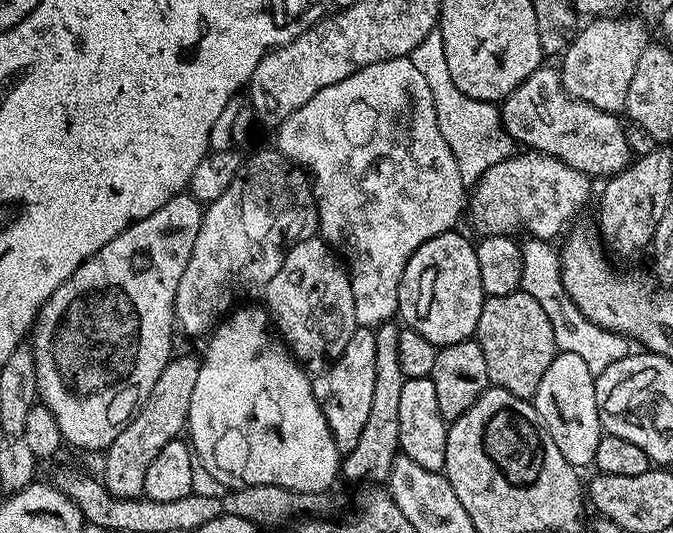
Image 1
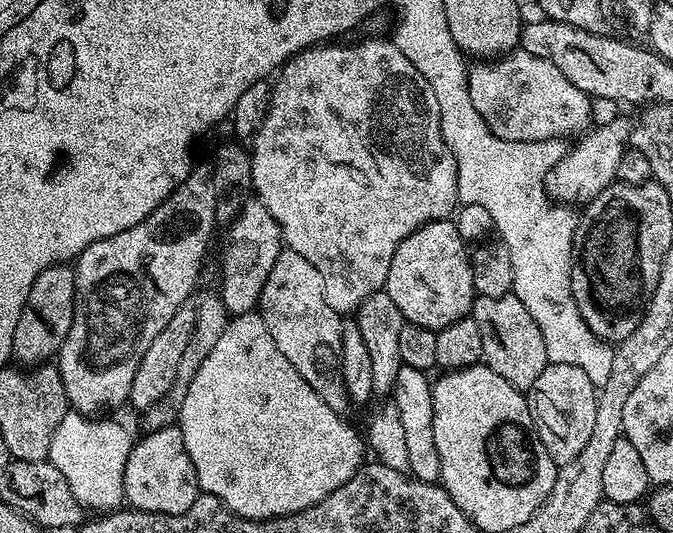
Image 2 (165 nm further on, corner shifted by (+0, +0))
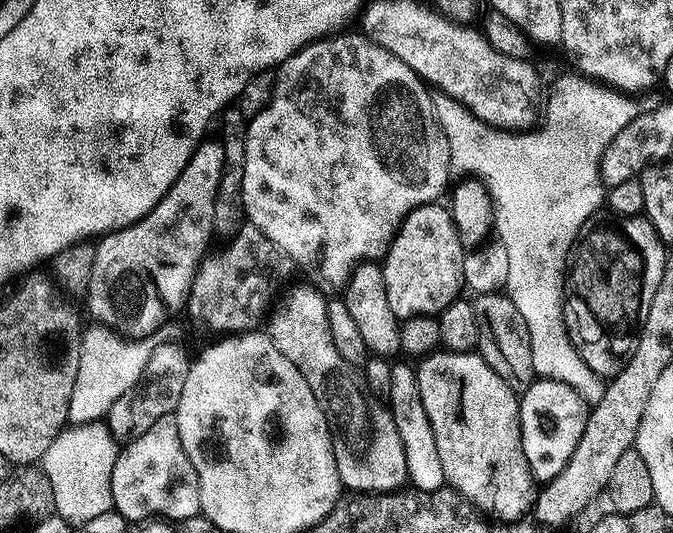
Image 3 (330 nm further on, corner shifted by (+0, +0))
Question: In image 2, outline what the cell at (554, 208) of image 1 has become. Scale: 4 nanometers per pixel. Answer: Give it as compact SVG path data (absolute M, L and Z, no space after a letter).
M617 118L609 124L593 127L577 148L569 147L565 156L548 171L548 176L544 179L544 187L553 201L565 206L583 206L598 194L602 194L602 190L606 190L616 180L618 162L631 134L632 124L623 118Z

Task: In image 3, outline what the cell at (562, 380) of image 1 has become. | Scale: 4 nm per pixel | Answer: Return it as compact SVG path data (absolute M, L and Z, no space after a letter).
M537 378L529 388L523 389L520 402L520 441L526 462L536 482L547 482L559 474L570 462L583 427L586 426L589 409L584 400L570 386Z

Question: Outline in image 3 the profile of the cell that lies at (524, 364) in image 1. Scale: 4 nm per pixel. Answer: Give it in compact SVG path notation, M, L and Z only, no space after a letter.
M503 291L481 292L475 297L476 317L478 318L478 354L513 390L523 390L531 386L537 379L534 370L534 357L530 355L530 330L526 330L526 322L522 314L518 314L518 306Z

